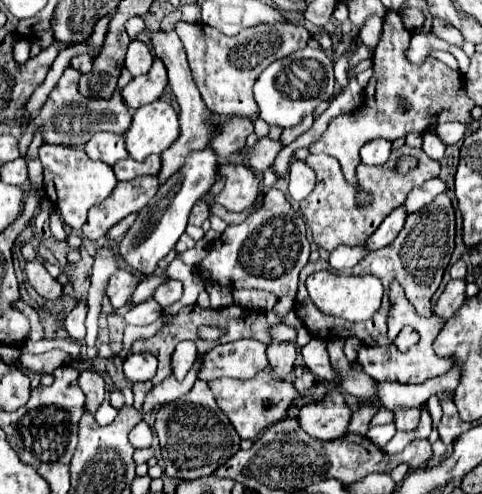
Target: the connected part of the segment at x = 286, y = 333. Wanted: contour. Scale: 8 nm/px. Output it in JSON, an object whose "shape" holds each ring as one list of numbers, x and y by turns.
{"shape":[[277,325,271,329,271,337,275,341,295,341,297,339,297,331,287,327,287,325]]}

